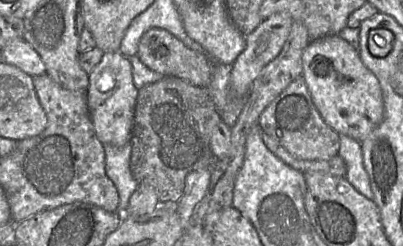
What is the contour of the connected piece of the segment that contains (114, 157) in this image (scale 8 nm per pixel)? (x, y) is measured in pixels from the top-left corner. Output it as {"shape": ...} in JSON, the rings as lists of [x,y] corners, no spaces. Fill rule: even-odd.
{"shape":[[[131,143],[123,146],[103,144],[105,151],[105,170],[119,193],[118,212],[125,214],[129,199],[139,185],[130,170]]]}

